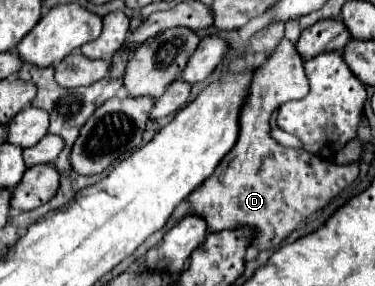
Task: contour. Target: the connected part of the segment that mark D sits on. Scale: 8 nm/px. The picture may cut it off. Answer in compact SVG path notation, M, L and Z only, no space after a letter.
M284 37L266 63L254 69L248 95L240 111L240 133L236 145L220 161L208 181L188 197L188 215L202 217L208 225L208 233L250 227L254 231L250 247L260 251L274 249L302 221L328 205L330 199L342 193L358 177L358 163L336 165L304 153L302 149L282 147L270 137L268 121L272 111L282 103L302 99L308 93L302 63L302 57L294 51L294 43Z

